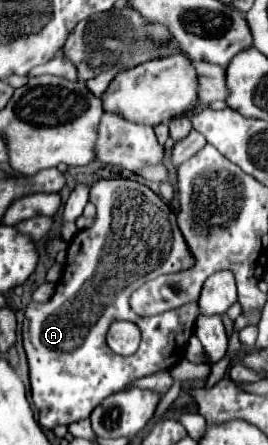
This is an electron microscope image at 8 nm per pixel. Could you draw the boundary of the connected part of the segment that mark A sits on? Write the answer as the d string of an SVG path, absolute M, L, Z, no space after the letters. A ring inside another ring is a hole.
M130 179L98 181L90 187L90 201L96 205L96 221L92 227L80 231L68 247L68 267L56 285L56 293L46 303L30 303L26 309L26 321L30 329L30 341L34 353L28 355L30 365L31 402L42 427L54 429L56 425L70 425L74 421L90 417L92 409L102 403L110 393L124 389L138 377L152 375L162 369L174 367L182 359L182 345L194 333L198 319L198 305L182 305L152 317L140 317L130 309L130 295L146 281L162 275L176 273L194 263L186 241L176 225L176 215L162 199L148 187ZM116 319L126 319L142 325L142 343L130 357L122 357L110 351L106 345L108 325Z

